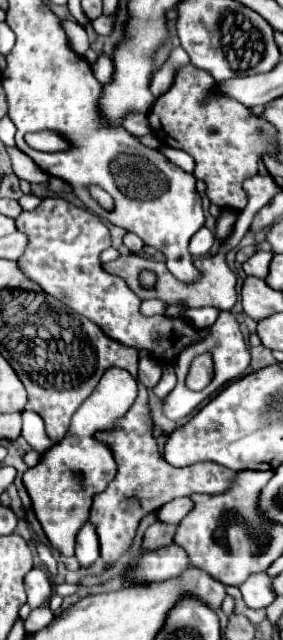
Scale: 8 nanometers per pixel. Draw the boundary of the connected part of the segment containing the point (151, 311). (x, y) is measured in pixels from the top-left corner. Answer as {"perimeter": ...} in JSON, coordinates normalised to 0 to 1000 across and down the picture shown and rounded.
{"perimeter":[[[516,467],[516,470],[502,470],[502,480],[495,480],[495,486],[502,486],[502,492],[565,492],[565,489],[580,489],[587,486],[587,470],[565,470],[565,467]]]}

